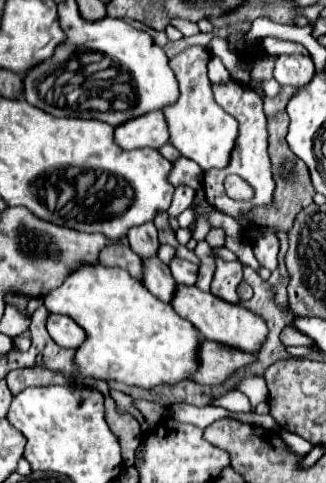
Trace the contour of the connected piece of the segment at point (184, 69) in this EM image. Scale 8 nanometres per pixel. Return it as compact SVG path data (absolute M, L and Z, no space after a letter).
M191 46L169 60L169 66L179 82L179 100L163 108L169 126L169 142L185 158L197 162L203 170L225 168L229 164L233 142L237 140L237 120L225 114L225 110L221 110L221 106L217 106L217 102L213 100L211 82L207 78L209 58L211 58L209 50L201 46Z

